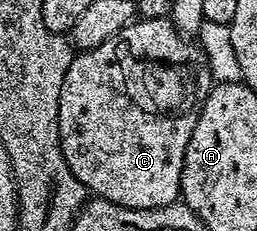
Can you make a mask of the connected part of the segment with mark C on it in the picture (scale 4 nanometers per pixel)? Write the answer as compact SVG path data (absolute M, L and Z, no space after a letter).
M169 17L160 19L135 20L122 30L117 30L104 44L96 44L96 48L75 53L70 61L68 72L64 72L64 84L60 84L60 108L58 109L58 135L60 148L72 176L76 176L79 187L87 186L91 195L108 200L124 208L147 210L160 208L179 201L182 193L182 169L184 156L188 148L188 140L192 140L192 128L196 128L196 120L202 111L202 102L210 94L212 75L206 64L206 54L201 46L195 44L187 35L175 28Z

